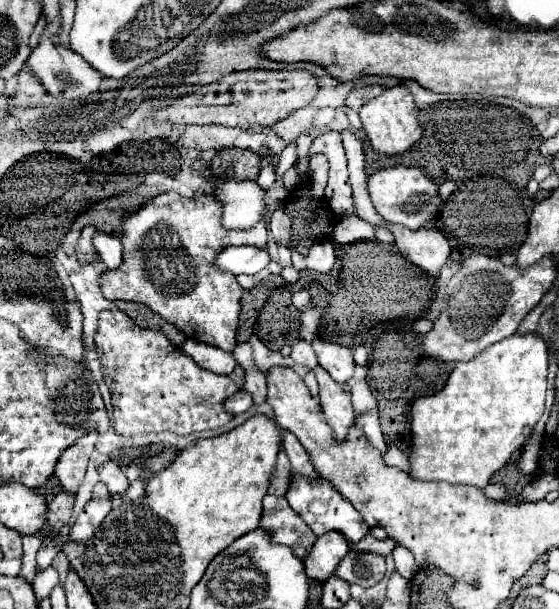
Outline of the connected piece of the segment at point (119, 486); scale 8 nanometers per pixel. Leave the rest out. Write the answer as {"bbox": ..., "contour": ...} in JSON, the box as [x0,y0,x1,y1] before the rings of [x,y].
{"bbox":[99,460,129,494],"contour":[[[107,460],[99,468],[99,476],[107,484],[107,488],[109,488],[111,494],[125,494],[127,488],[129,488],[129,480],[125,476],[125,466],[121,466],[119,462]]]}

